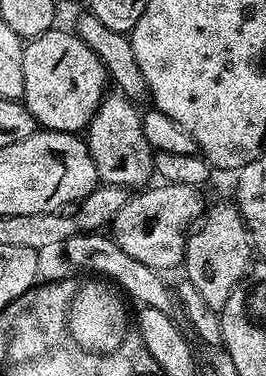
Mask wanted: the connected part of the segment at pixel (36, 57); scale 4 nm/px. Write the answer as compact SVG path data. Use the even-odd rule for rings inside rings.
M54 27L25 45L23 103L41 129L54 129L60 133L84 130L107 96L105 81L105 64L76 32L64 33L60 27Z

